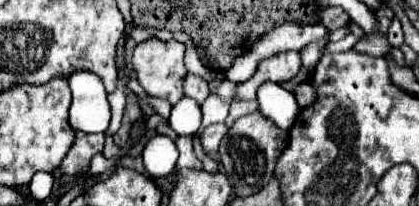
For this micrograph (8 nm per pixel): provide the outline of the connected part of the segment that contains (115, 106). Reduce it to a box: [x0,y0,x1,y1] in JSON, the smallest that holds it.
[106,77,126,135]

